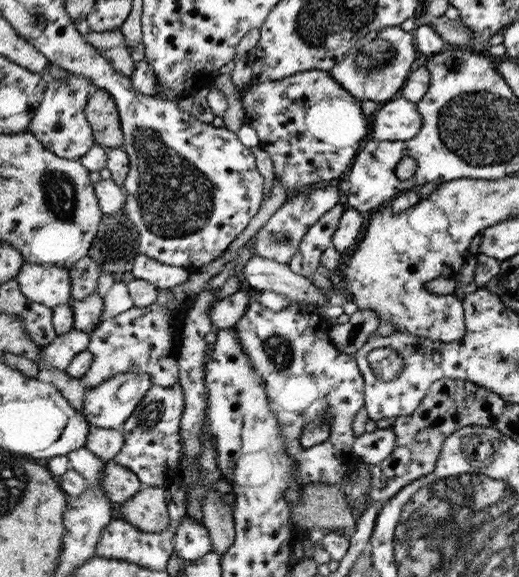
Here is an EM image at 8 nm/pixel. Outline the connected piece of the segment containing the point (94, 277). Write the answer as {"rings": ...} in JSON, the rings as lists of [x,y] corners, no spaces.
{"rings":[[[87,256],[70,270],[74,285],[74,299],[85,301],[98,292],[102,271],[93,257]]]}

